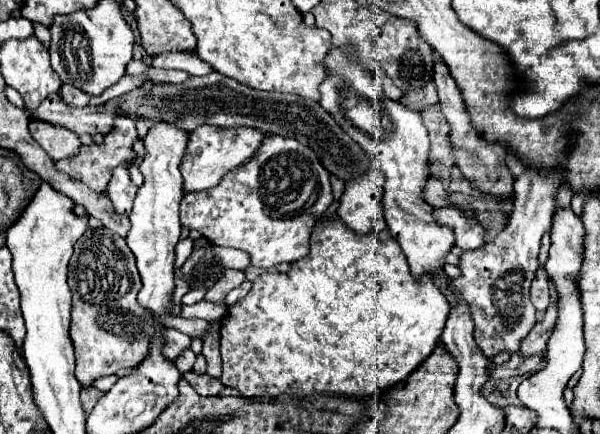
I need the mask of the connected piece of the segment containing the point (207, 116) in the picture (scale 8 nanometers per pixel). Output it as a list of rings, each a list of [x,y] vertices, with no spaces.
[[[211,72],[207,76],[191,76],[181,84],[153,84],[149,88],[137,88],[101,106],[71,108],[61,102],[59,94],[51,94],[43,106],[45,106],[43,110],[45,122],[61,124],[77,134],[91,134],[91,136],[103,134],[105,136],[109,130],[113,130],[115,116],[121,116],[121,114],[133,120],[145,120],[149,128],[153,128],[161,120],[173,122],[177,128],[189,134],[199,124],[211,124],[211,126],[221,126],[221,128],[245,126],[245,128],[257,128],[263,134],[279,134],[287,138],[293,136],[297,142],[313,148],[313,152],[319,156],[321,164],[329,170],[329,174],[333,174],[341,182],[355,180],[363,176],[365,172],[369,172],[371,168],[377,168],[377,164],[369,158],[369,154],[317,102],[295,96],[295,94],[253,90],[217,72]]]

